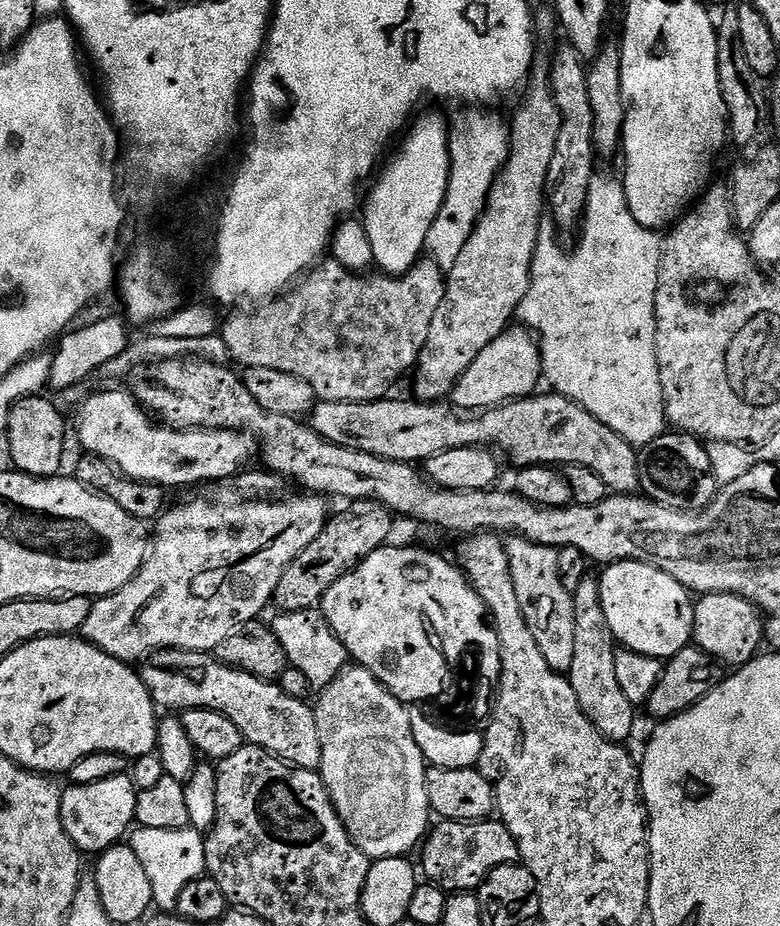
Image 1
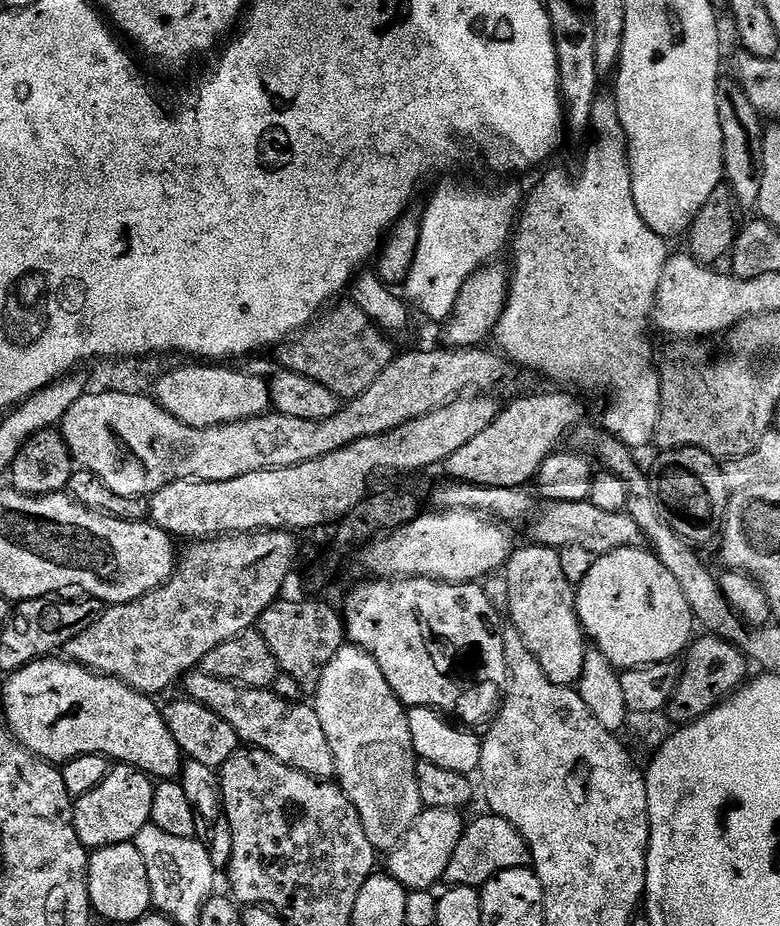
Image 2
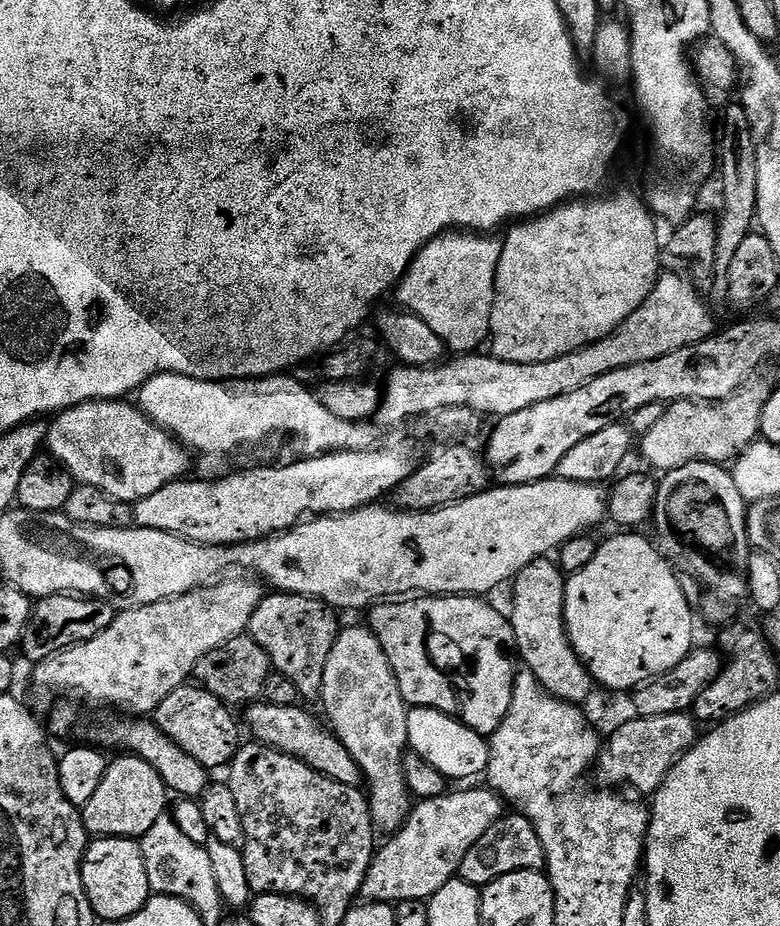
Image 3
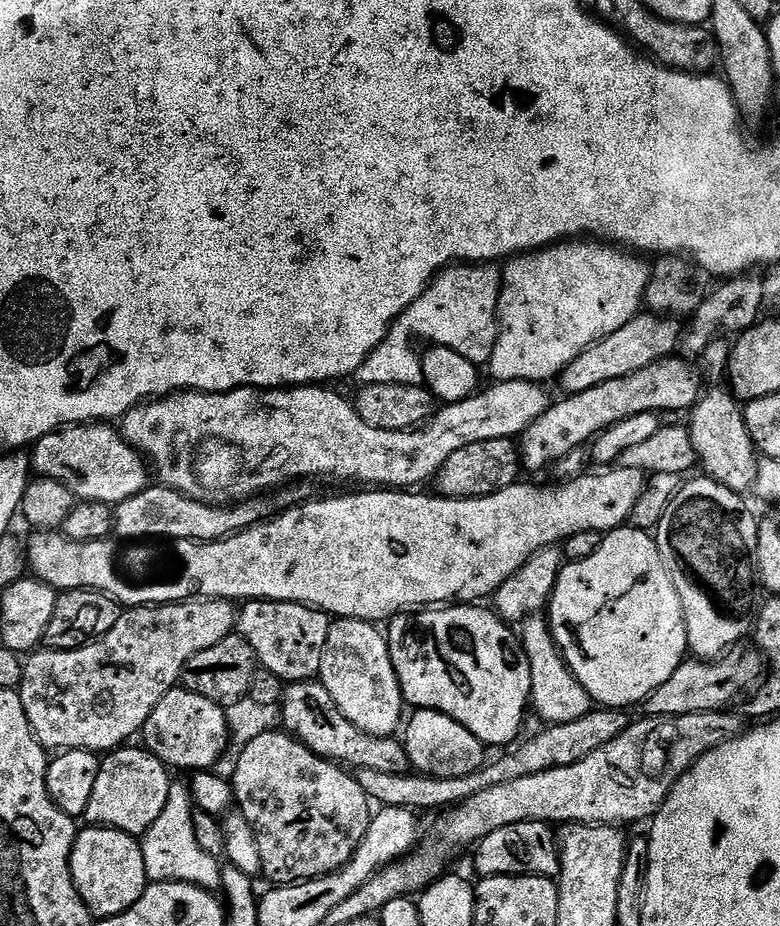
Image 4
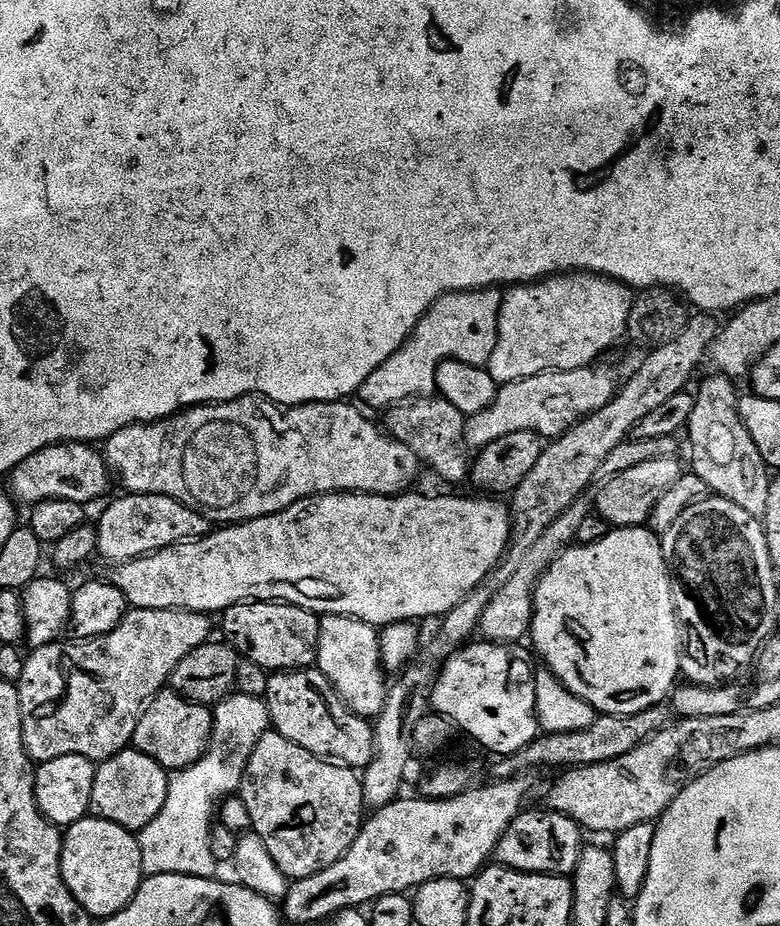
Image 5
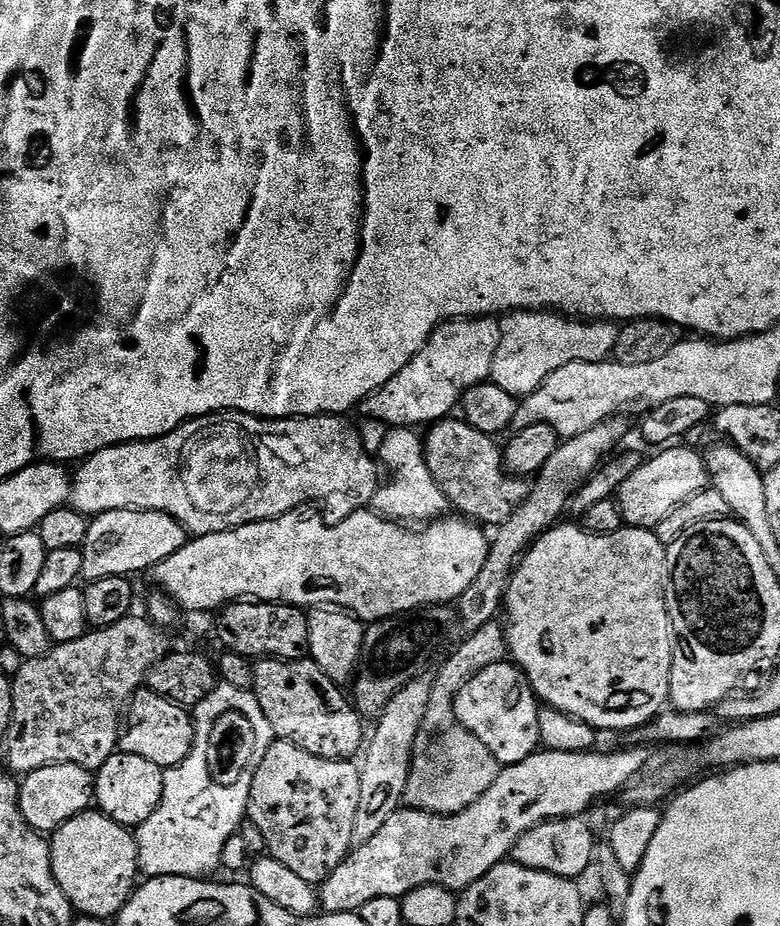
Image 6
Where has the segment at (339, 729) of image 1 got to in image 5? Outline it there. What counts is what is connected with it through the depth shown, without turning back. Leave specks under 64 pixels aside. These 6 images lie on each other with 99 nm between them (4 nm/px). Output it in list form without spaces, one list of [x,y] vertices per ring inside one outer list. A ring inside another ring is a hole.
[[[320,616],[316,664],[319,672],[332,684],[332,688],[350,711],[365,718],[375,718],[380,715],[388,697],[389,685],[384,684],[386,673],[380,662],[380,632],[373,625],[349,616]]]

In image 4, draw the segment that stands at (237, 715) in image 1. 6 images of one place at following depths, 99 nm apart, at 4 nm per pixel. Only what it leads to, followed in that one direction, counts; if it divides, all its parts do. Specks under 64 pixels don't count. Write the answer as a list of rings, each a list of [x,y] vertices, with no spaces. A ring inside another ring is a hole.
[[[597,707],[588,712],[578,722],[566,722],[565,724],[553,724],[545,727],[545,732],[529,738],[525,744],[517,743],[516,752],[501,758],[497,764],[485,763],[479,772],[463,776],[462,778],[450,778],[440,780],[436,776],[423,774],[381,774],[378,770],[355,769],[354,775],[358,786],[366,793],[369,801],[386,808],[444,808],[462,804],[465,800],[474,798],[476,794],[482,794],[484,790],[490,790],[494,786],[502,786],[504,782],[514,782],[516,778],[530,778],[530,774],[542,774],[546,770],[554,770],[562,766],[574,766],[574,762],[582,762],[582,758],[590,758],[594,750],[602,750],[608,742],[614,742],[630,723],[627,711],[619,708]]]

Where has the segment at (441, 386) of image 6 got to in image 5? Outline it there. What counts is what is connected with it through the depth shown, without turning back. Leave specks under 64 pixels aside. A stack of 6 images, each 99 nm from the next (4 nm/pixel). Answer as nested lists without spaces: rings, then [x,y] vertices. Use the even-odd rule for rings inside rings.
[[[494,288],[440,296],[399,351],[366,378],[357,392],[357,399],[372,408],[386,410],[395,404],[433,395],[436,392],[437,366],[444,361],[487,367],[498,342],[501,299],[501,293]]]

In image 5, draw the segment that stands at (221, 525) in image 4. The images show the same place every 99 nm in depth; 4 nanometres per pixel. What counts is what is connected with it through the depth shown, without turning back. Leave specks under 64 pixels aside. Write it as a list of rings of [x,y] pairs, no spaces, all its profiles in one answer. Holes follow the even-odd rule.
[[[120,494],[101,514],[100,521],[95,521],[94,527],[98,534],[97,553],[112,560],[113,565],[118,565],[175,544],[200,540],[208,535],[210,522],[202,514],[190,510],[190,506],[174,498],[158,494]]]

